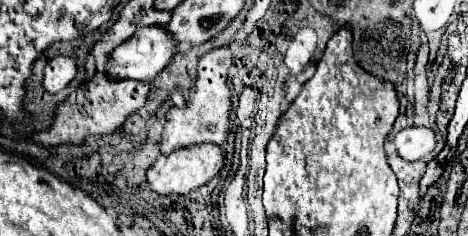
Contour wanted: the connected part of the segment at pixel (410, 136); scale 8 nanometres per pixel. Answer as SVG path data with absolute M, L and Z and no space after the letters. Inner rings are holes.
M408 127L408 129L402 129L394 137L394 145L396 145L396 151L398 151L398 155L402 159L406 159L406 161L422 159L436 145L434 131L428 129L428 127Z

